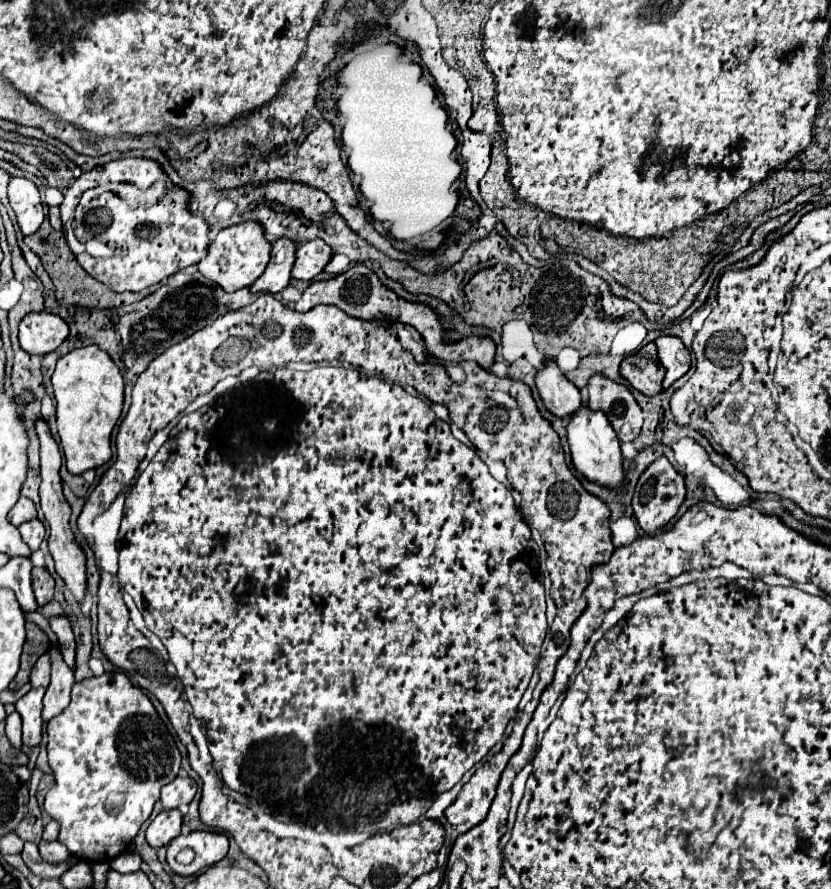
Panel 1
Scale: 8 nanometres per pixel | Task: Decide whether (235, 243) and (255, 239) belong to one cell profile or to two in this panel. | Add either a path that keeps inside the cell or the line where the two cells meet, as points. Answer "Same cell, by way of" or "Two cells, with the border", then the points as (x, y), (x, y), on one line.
Same cell, by way of (245, 238)

